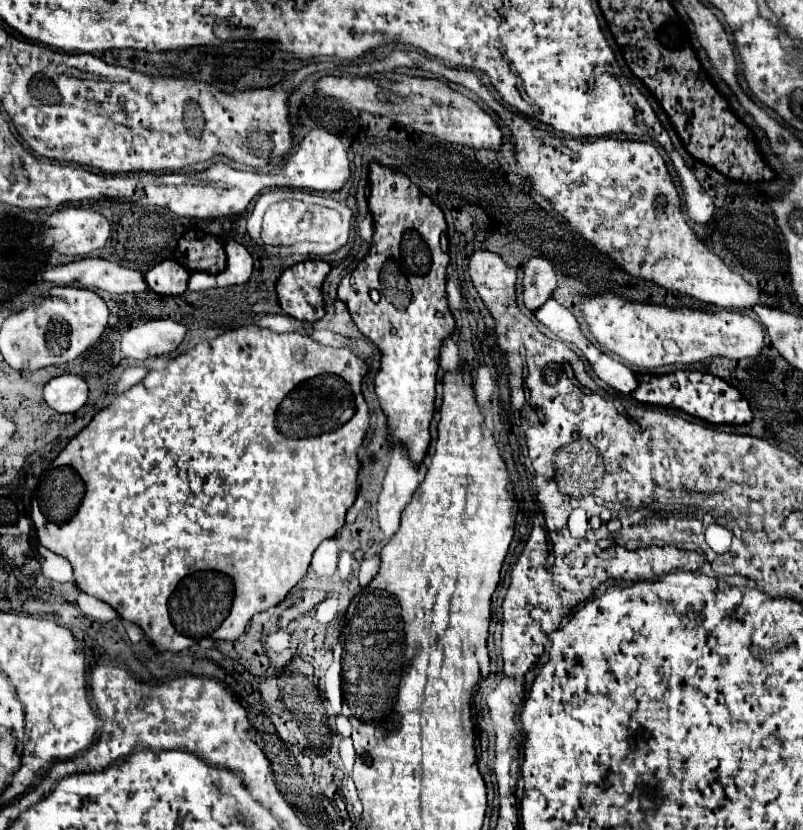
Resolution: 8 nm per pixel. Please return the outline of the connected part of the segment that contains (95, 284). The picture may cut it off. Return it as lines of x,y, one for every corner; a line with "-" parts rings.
79,259
67,265
59,265
47,269
43,279
53,285
77,285
117,295
141,293
147,289
147,281
141,271
105,259

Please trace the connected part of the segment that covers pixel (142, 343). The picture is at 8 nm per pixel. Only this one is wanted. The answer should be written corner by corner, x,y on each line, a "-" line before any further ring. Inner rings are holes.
155,319
129,329
123,335
121,351
131,359
149,359
171,353
185,337
185,325
173,319

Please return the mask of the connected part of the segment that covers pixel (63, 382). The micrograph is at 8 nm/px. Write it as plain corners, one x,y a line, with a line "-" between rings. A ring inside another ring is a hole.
59,375
45,385
45,403
57,413
75,413
87,403
89,387
77,375

